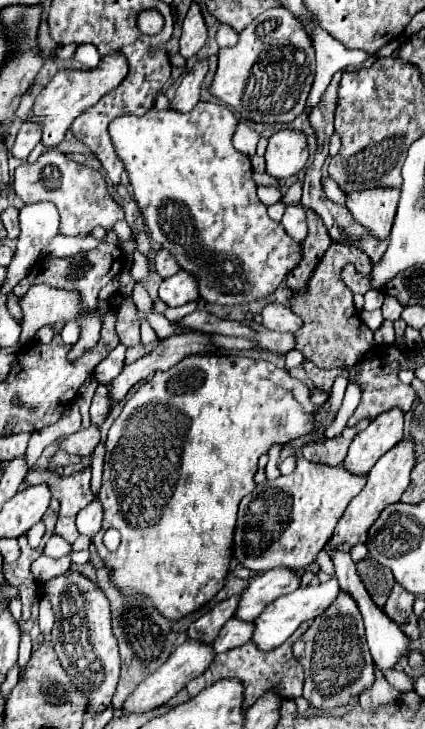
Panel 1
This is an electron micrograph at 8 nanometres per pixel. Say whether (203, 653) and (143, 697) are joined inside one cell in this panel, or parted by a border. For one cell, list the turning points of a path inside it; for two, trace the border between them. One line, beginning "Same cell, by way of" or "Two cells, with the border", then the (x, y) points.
Same cell, by way of (173, 675)

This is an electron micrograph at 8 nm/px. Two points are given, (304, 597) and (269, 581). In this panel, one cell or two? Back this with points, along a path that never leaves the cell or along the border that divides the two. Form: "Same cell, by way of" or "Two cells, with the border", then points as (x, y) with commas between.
Two cells, with the border (254, 621), (274, 600), (277, 600), (280, 596), (290, 594), (290, 592), (300, 587)

